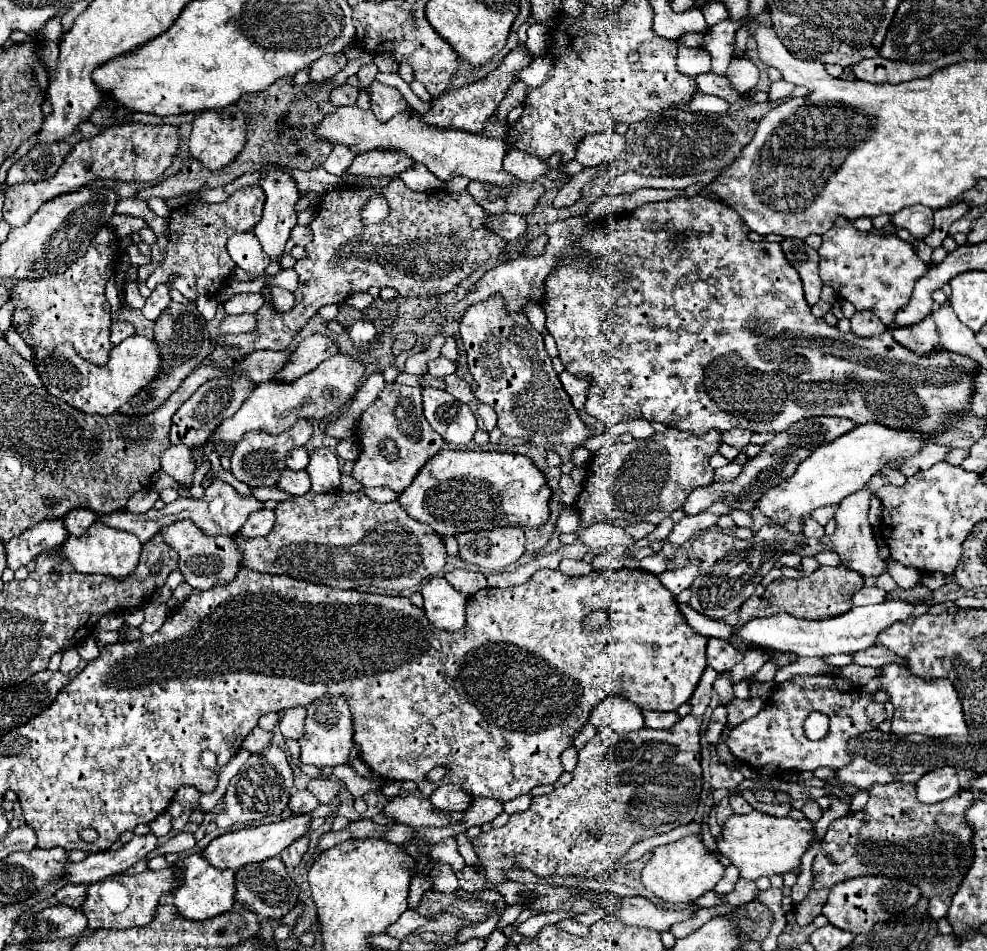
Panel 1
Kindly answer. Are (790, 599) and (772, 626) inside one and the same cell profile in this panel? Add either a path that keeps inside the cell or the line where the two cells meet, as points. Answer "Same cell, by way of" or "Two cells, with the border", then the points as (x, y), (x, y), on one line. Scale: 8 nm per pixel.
Two cells, with the border (736, 630), (741, 628), (741, 625), (744, 625), (747, 621), (752, 620), (753, 617), (768, 617), (779, 613), (791, 614), (802, 620), (824, 620)

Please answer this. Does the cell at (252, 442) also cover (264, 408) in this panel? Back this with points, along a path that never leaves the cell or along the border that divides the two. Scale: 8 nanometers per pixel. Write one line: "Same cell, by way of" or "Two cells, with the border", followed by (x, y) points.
Two cells, with the border (234, 447), (242, 439), (242, 436), (245, 436), (246, 432), (266, 431), (270, 432), (271, 435), (278, 435), (297, 423), (299, 419), (311, 421)

